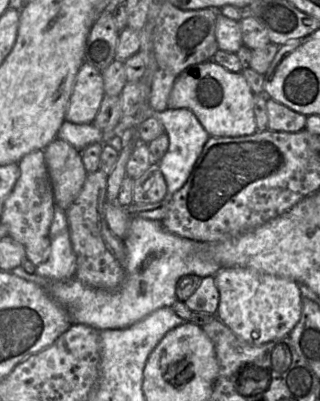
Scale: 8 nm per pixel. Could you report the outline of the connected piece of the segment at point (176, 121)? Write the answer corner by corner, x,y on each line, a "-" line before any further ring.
148,107
146,117
158,119
164,125
165,133
168,135
168,150
162,159
156,163
158,163
165,177
168,187
168,196
173,195
175,192
180,190
188,180
194,165
210,135
204,129
195,114
186,108
168,108
162,112
158,112
151,107

